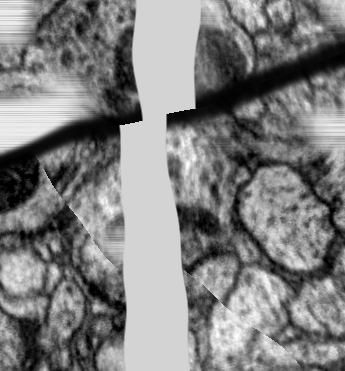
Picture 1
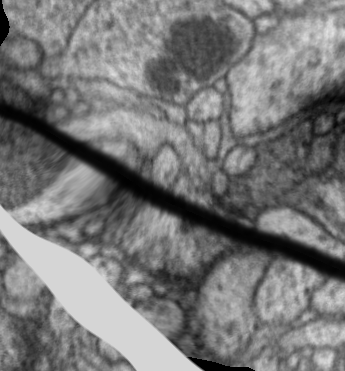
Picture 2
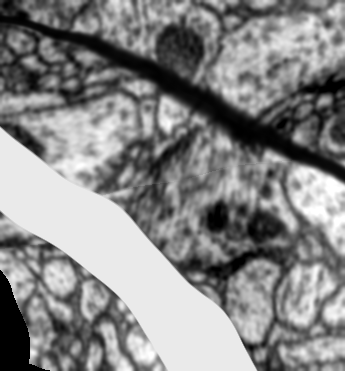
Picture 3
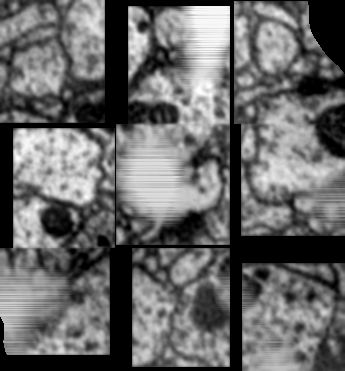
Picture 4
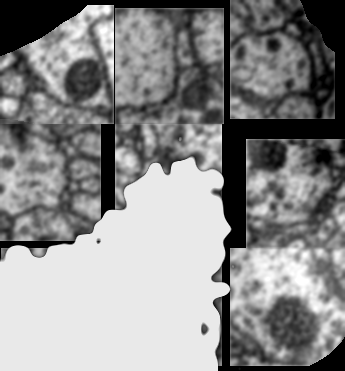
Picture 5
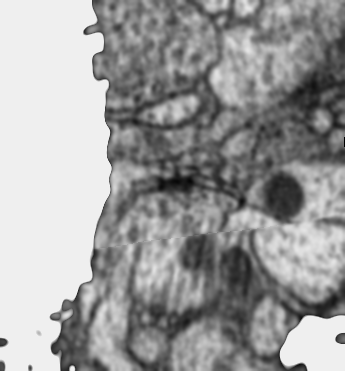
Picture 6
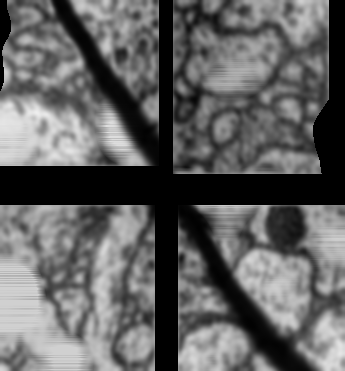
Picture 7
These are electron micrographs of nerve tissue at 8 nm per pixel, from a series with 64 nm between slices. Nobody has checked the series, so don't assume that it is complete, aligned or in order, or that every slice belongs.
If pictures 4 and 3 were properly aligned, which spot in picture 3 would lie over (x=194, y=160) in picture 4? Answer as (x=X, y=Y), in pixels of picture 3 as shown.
(x=172, y=148)

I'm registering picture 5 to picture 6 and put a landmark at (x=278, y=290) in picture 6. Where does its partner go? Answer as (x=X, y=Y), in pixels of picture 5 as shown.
(x=183, y=54)

